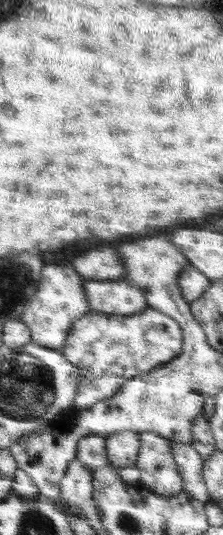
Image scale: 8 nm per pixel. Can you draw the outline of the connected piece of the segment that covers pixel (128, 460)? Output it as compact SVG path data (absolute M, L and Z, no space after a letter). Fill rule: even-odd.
M120 431L104 437L110 464L114 467L130 467L135 464L140 448L139 433Z

